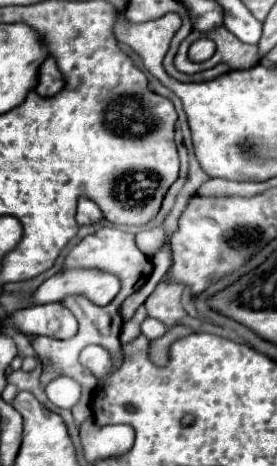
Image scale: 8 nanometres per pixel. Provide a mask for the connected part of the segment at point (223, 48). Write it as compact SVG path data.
M217 27L215 31L203 33L203 37L215 41L215 45L217 45L215 55L213 55L209 61L201 64L189 60L189 45L191 45L193 41L201 39L201 33L199 33L199 31L193 31L193 33L181 43L174 59L174 65L177 69L179 68L179 71L181 70L180 72L184 70L183 73L195 74L203 70L211 69L211 67L215 67L215 65L219 65L219 63L227 63L231 69L251 69L251 67L255 67L255 65L259 63L259 49L257 49L257 45L245 45L245 43L241 43L237 37L233 37L233 35L231 35L227 29L223 29L223 27Z

